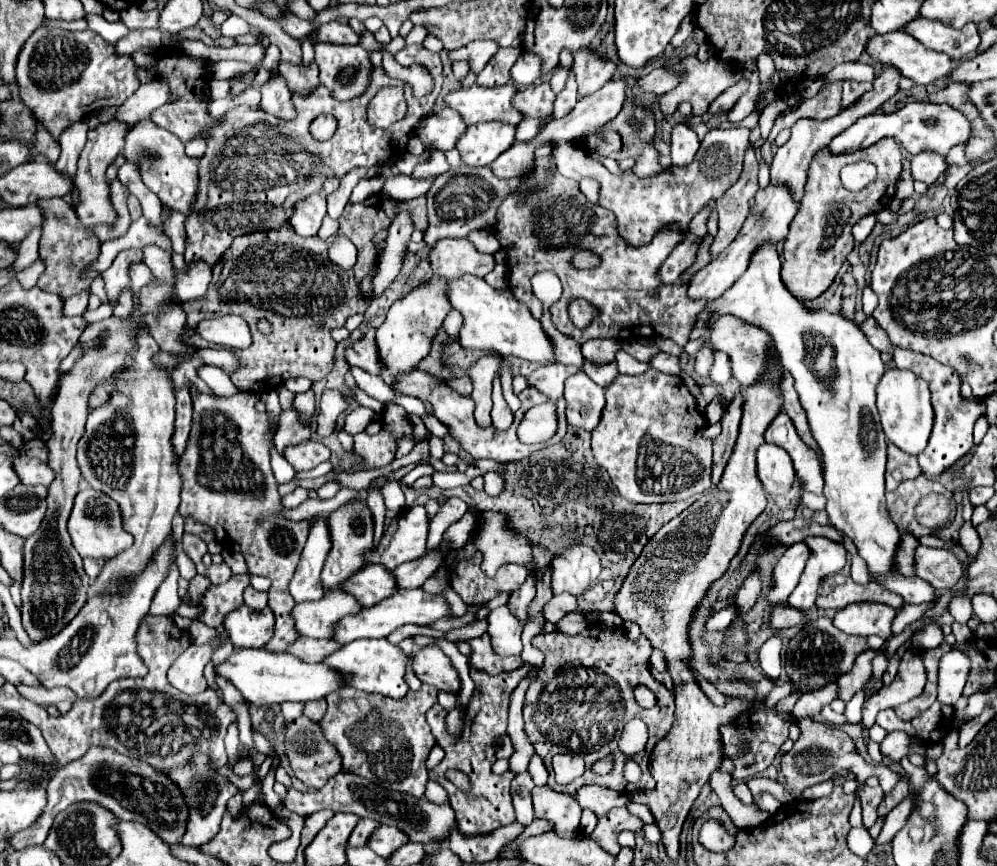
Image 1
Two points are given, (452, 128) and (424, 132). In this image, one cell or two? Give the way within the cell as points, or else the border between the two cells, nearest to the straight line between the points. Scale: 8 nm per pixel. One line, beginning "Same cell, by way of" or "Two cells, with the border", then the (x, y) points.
Same cell, by way of (438, 125)

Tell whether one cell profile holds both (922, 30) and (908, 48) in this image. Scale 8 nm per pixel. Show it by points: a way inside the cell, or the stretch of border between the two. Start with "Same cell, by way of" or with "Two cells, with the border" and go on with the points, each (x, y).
Two cells, with the border (903, 30), (912, 35), (913, 38), (916, 38), (917, 42), (928, 47), (928, 49), (949, 55), (949, 58), (952, 58), (955, 62)

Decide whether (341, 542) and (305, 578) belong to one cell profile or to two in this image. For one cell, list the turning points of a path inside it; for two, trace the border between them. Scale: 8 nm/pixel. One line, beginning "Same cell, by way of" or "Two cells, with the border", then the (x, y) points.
Two cells, with the border (326, 517), (332, 538), (332, 550), (329, 552), (321, 572), (322, 587), (326, 591)

